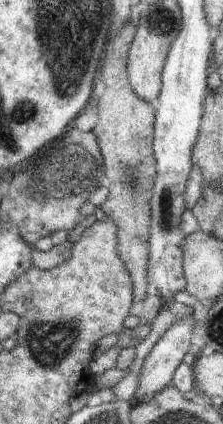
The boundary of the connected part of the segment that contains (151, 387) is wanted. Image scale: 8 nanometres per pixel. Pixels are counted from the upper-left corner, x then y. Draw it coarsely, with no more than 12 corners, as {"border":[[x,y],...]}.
{"border":[[193,315],[177,321],[143,361],[130,404],[172,385],[192,344]]}

